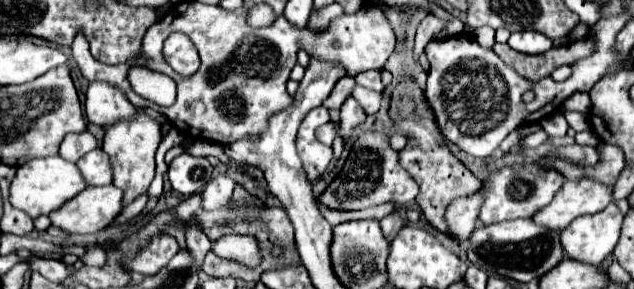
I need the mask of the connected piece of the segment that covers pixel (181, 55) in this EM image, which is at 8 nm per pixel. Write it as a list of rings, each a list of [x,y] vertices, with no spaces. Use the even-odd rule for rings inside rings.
[[[170,34],[164,42],[164,60],[182,76],[192,76],[200,68],[196,46],[184,34]]]

